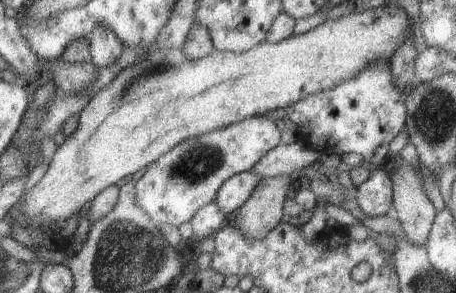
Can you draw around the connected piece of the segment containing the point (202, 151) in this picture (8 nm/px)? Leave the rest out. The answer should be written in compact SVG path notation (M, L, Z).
M265 115L249 117L228 127L184 139L146 166L143 175L135 182L136 205L148 215L154 227L178 227L189 221L202 205L213 201L225 179L249 171L264 153L279 143L276 124Z

